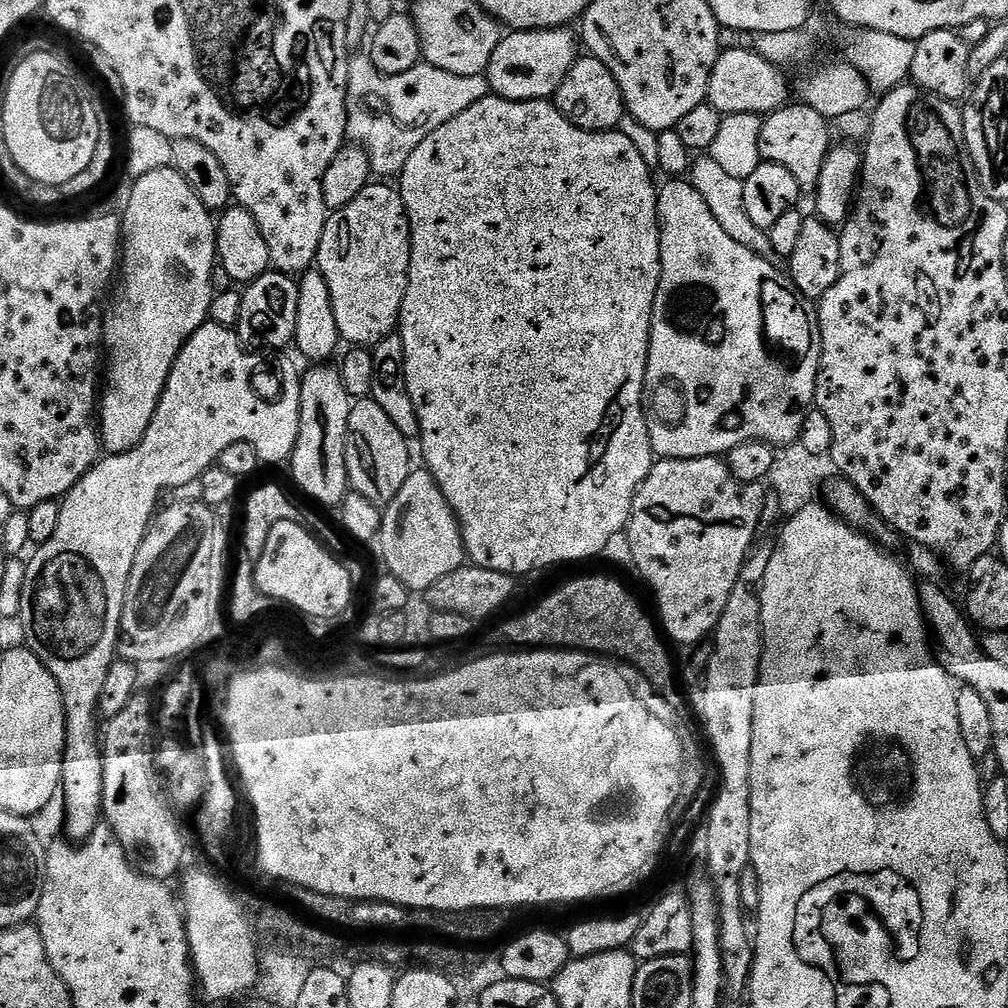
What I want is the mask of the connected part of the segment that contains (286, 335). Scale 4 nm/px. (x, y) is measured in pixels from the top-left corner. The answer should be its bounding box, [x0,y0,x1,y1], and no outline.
[235,270,298,350]

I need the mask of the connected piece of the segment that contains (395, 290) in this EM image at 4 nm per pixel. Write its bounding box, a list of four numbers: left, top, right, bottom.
[316,182,412,346]

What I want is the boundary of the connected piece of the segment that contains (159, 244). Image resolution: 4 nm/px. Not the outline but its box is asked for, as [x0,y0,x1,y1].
[98,166,218,453]

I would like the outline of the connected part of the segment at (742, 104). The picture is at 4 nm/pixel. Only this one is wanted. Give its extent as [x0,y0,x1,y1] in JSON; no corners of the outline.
[707,47,790,116]

